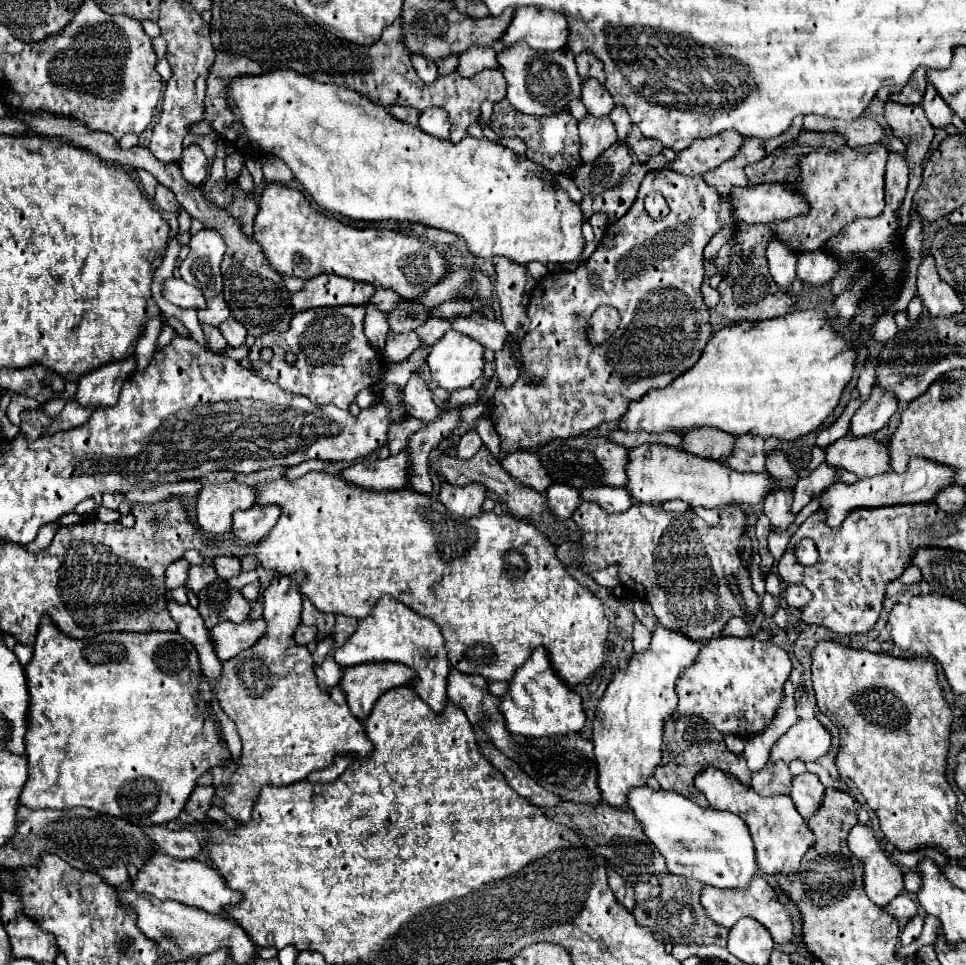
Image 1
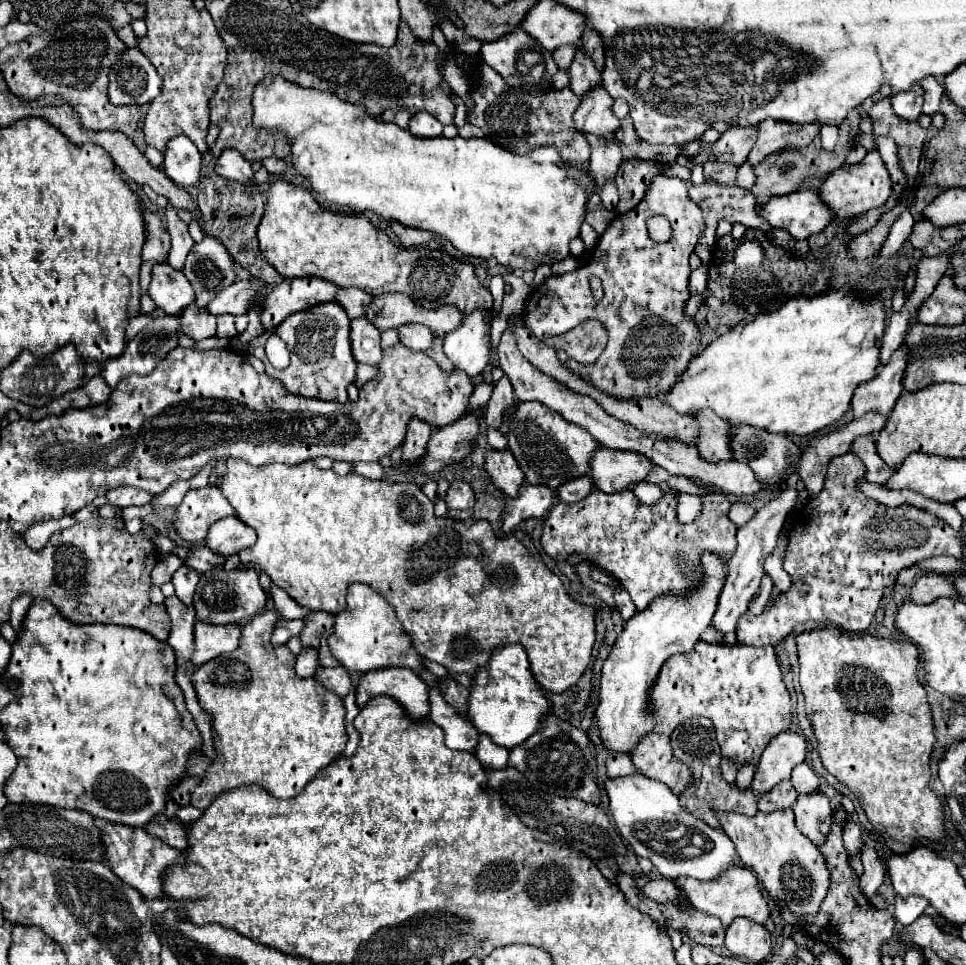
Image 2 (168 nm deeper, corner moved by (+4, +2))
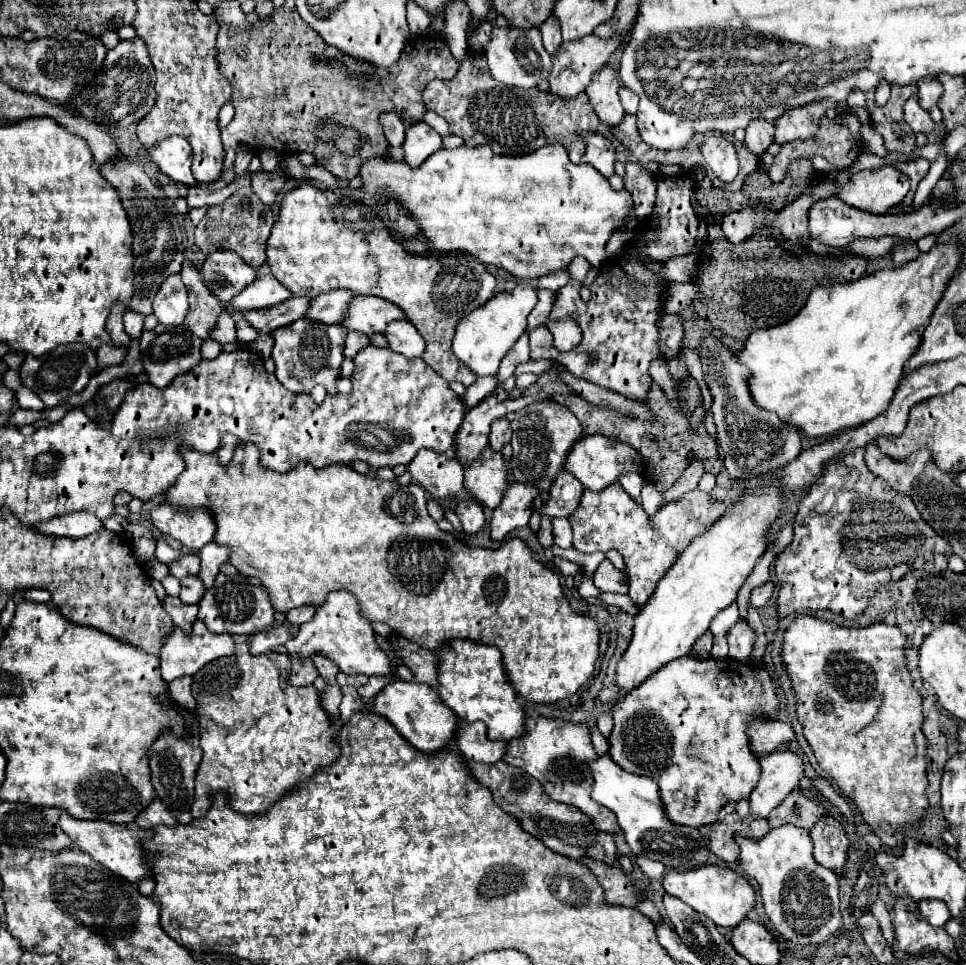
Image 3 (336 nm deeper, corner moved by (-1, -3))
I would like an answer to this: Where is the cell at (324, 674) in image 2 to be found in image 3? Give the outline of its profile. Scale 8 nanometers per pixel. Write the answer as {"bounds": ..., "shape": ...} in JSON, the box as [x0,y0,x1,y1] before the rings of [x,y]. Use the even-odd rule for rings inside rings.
{"bounds":[339,686,367,724],"shape":[[[343,686],[341,692],[343,692],[343,700],[341,700],[339,712],[341,712],[341,722],[347,724],[347,720],[353,716],[353,712],[365,710],[367,704],[361,702],[361,698],[359,698],[359,694],[357,694],[357,690],[353,686]]]}

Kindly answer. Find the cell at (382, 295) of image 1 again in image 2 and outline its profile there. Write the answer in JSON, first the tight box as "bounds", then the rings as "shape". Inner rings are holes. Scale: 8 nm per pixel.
{"bounds":[334,287,372,319],"shape":[[[354,287],[338,289],[338,293],[334,295],[334,301],[346,309],[346,315],[350,319],[362,317],[364,309],[370,305],[370,299],[372,299],[370,293],[366,293],[362,289],[354,289]]]}

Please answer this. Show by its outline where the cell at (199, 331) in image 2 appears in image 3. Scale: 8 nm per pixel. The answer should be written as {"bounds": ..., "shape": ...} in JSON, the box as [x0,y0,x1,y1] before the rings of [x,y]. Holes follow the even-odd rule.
{"bounds":[181,260,223,340],"shape":[[[183,260],[181,276],[189,290],[189,312],[187,312],[183,324],[197,338],[205,340],[205,338],[209,338],[211,330],[217,324],[219,314],[223,312],[221,302],[207,290],[207,286],[203,284],[203,280],[199,276],[199,270],[189,260]]]}

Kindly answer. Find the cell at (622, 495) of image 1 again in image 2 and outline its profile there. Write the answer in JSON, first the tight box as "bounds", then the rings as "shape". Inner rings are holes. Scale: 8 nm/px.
{"bounds":[556,477,594,503],"shape":[[[578,477],[574,481],[566,481],[562,489],[556,489],[556,495],[562,503],[576,503],[582,501],[590,491],[594,491],[594,483],[590,477]]]}

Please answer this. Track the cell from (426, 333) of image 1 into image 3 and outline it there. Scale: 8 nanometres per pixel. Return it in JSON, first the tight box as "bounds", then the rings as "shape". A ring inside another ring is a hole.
{"bounds":[385,320,425,358],"shape":[[[409,320],[391,322],[385,330],[385,338],[393,352],[399,352],[407,358],[419,358],[425,352],[425,340]]]}

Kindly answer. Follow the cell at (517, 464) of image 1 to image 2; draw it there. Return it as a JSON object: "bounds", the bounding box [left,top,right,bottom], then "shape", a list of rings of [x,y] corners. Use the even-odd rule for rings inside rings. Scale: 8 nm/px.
{"bounds":[484,449,524,497],"shape":[[[490,449],[484,455],[484,471],[486,477],[492,481],[492,485],[502,491],[506,497],[516,497],[518,495],[518,485],[524,483],[524,475],[518,469],[514,455],[510,449]]]}

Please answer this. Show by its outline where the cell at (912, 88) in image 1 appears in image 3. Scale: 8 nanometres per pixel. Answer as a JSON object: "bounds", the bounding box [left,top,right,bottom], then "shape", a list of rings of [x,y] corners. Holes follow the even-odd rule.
{"bounds":[905,94,935,134],"shape":[[[913,94],[913,96],[907,100],[907,104],[905,104],[905,122],[911,126],[913,132],[929,134],[929,132],[935,128],[933,120],[929,118],[929,112],[919,106],[917,94]]]}

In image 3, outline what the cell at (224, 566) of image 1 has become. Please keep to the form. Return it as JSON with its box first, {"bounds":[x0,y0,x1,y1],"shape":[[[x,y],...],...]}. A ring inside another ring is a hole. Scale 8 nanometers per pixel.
{"bounds":[169,554,199,578],"shape":[[[183,554],[179,560],[169,564],[169,572],[177,578],[189,576],[189,574],[199,574],[199,556],[197,554]]]}

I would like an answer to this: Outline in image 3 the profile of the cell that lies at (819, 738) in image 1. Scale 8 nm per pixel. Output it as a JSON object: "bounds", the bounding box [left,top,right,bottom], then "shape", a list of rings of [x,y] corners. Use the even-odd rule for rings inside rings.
{"bounds":[749,750,805,818],"shape":[[[791,750],[771,752],[767,756],[761,756],[759,762],[763,772],[749,796],[749,802],[751,814],[767,818],[767,814],[797,788],[805,770],[803,758]]]}

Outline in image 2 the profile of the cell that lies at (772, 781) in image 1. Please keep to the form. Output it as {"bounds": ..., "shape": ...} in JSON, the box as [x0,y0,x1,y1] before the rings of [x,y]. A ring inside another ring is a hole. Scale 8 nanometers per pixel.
{"bounds":[758,781,798,813],"shape":[[[782,781],[770,793],[766,793],[758,799],[758,809],[762,813],[772,813],[772,811],[778,811],[778,809],[790,809],[794,805],[794,797],[798,797],[798,793],[792,787],[792,783]]]}

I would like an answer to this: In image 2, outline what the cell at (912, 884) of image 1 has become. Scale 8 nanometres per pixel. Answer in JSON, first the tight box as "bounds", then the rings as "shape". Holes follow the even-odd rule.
{"bounds":[860,845,886,897],"shape":[[[870,845],[862,847],[862,865],[864,865],[864,875],[860,877],[860,889],[868,897],[872,897],[874,891],[878,891],[878,887],[886,879],[886,867],[884,861],[878,857],[876,849]]]}

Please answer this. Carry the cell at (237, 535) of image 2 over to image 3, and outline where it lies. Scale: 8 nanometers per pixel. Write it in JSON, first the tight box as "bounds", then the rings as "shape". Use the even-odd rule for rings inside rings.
{"bounds":[199,542,231,588],"shape":[[[209,542],[207,546],[203,546],[203,550],[199,552],[201,556],[201,580],[205,584],[205,588],[211,588],[213,586],[213,580],[215,576],[219,574],[219,568],[221,564],[229,562],[229,554],[231,550],[223,544],[217,544],[217,542]]]}

